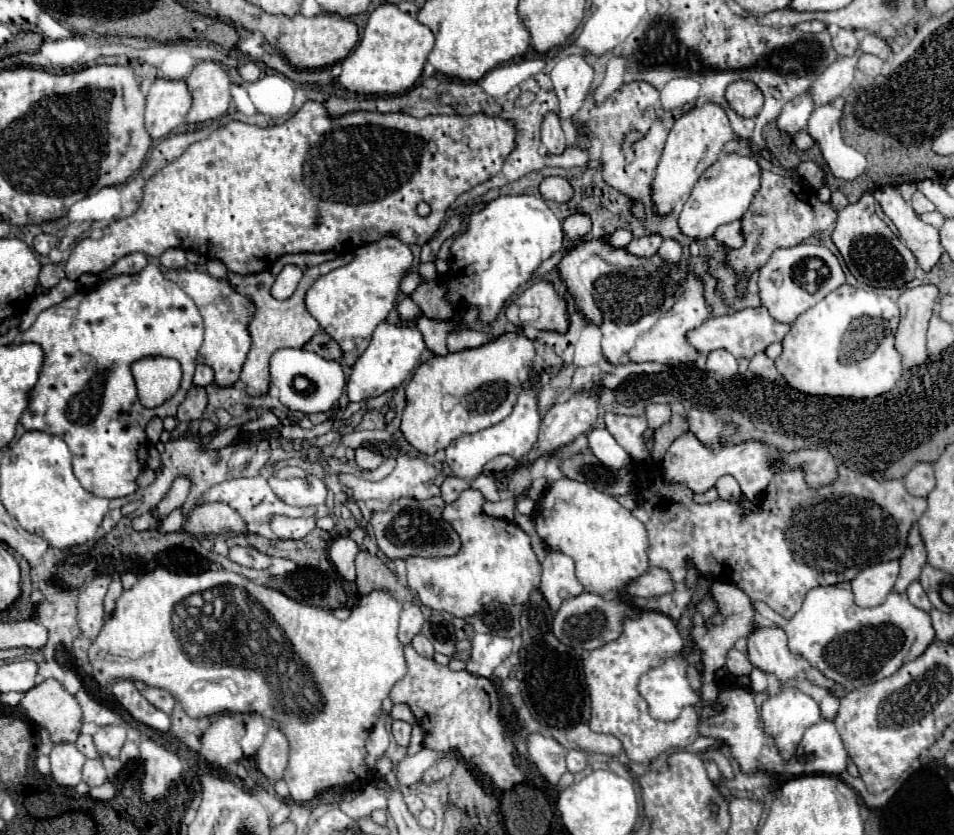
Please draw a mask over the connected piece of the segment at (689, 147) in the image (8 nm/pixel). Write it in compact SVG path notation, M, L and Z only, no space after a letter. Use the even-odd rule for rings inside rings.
M705 103L701 107L693 107L691 111L683 113L665 143L663 157L657 167L657 175L653 181L653 203L659 213L669 213L681 207L683 199L691 193L693 185L701 177L701 173L715 163L715 159L721 155L721 149L727 141L731 141L733 129L729 125L729 117L725 109L717 103Z

